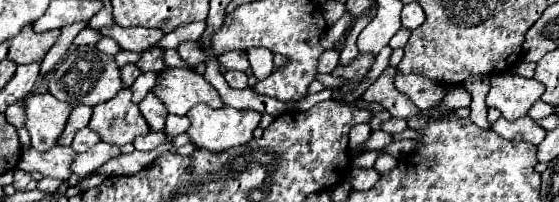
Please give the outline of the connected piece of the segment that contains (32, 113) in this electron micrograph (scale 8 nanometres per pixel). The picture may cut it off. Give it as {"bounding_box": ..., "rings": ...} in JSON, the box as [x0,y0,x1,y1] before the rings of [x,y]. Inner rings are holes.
{"bounding_box":[25,94,71,152],"rings":[[[33,94],[25,100],[27,108],[27,130],[31,134],[31,146],[39,152],[45,152],[57,146],[59,136],[65,130],[69,120],[71,106],[67,102],[59,102],[55,96]]]}

